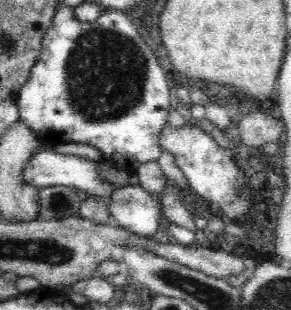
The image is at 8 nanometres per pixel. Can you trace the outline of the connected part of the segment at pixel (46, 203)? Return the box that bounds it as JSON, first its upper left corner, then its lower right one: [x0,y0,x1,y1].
[37,187,83,221]

